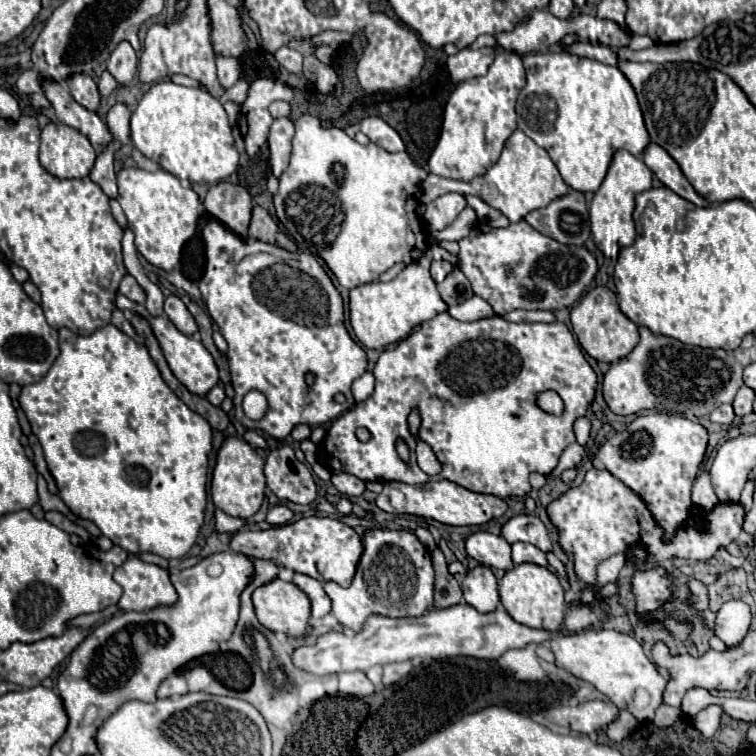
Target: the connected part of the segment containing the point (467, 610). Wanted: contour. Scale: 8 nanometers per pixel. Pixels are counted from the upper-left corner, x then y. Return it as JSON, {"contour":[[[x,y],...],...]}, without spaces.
{"contour":[[[457,604],[449,606],[445,610],[429,610],[417,618],[387,618],[373,614],[365,620],[365,626],[357,634],[343,634],[343,632],[327,632],[317,638],[313,646],[299,646],[293,650],[293,664],[299,670],[305,670],[315,676],[325,676],[325,674],[341,674],[341,672],[353,672],[353,670],[367,670],[375,664],[391,664],[391,662],[403,662],[403,660],[413,660],[415,656],[431,656],[431,658],[449,658],[449,656],[473,656],[473,658],[485,658],[485,660],[497,660],[503,656],[507,650],[521,650],[531,642],[545,642],[553,636],[555,632],[549,630],[535,630],[529,626],[523,626],[515,622],[503,608],[497,608],[493,612],[481,614],[469,604]]]}

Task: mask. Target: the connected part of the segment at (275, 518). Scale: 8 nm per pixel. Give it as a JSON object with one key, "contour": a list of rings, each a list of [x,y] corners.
{"contour":[[[277,504],[277,506],[273,506],[273,508],[269,510],[269,514],[267,514],[267,522],[269,522],[271,526],[287,524],[287,522],[291,522],[291,518],[293,518],[293,512],[291,512],[285,504]]]}

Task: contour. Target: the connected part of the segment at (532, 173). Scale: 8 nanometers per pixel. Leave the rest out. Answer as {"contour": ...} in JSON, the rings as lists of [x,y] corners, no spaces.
{"contour":[[[517,128],[507,138],[497,164],[493,164],[481,178],[461,182],[461,180],[449,180],[449,178],[439,178],[435,174],[429,174],[423,182],[421,202],[427,204],[447,192],[473,194],[473,196],[479,196],[489,206],[501,210],[509,218],[509,222],[519,222],[521,218],[525,218],[527,212],[547,206],[551,200],[567,194],[567,190],[569,190],[569,186],[563,182],[563,178],[561,178],[557,166],[553,164],[553,160],[549,158],[549,154],[543,148],[539,148],[523,130]]]}

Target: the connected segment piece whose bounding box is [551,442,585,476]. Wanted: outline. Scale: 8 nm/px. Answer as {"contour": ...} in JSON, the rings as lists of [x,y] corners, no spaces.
{"contour":[[[577,442],[569,444],[569,446],[563,450],[563,454],[561,454],[561,458],[559,458],[559,464],[557,464],[557,470],[555,470],[551,476],[559,476],[563,470],[575,468],[575,466],[581,462],[583,454],[585,454],[583,446],[579,446]]]}

